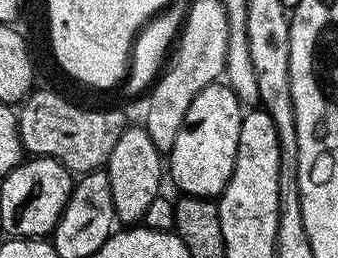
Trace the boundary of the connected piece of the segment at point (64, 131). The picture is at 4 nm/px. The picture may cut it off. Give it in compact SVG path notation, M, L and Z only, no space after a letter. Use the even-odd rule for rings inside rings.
M35 88L25 101L21 102L18 114L18 134L22 140L22 148L27 154L36 157L56 159L71 175L93 173L101 170L112 155L112 147L127 129L128 120L118 109L81 109L70 101L65 101L58 93L50 89Z

